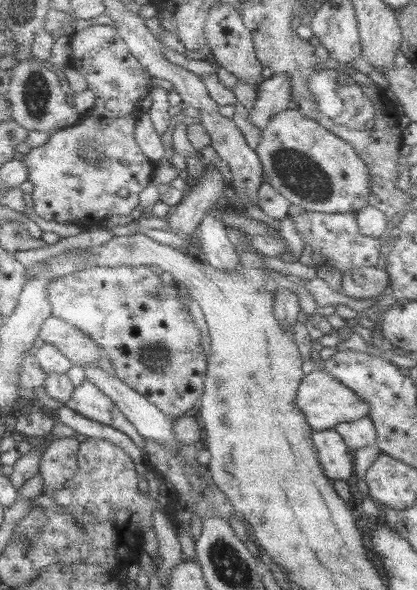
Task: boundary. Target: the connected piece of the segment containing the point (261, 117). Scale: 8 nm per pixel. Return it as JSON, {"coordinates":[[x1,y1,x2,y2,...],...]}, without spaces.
{"coordinates":[[273,74,264,79,259,85,256,106,253,111,249,111,249,121,263,131,276,113,290,108,292,93,289,74]]}

